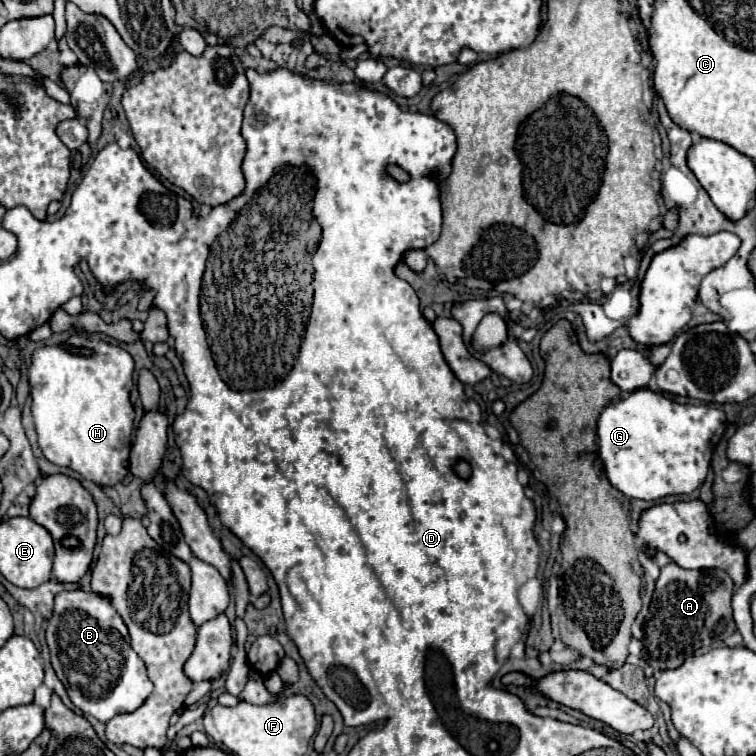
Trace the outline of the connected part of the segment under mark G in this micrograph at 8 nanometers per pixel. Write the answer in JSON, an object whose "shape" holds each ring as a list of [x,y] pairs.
{"shape":[[[639,389],[601,411],[599,455],[611,485],[629,499],[657,501],[667,495],[689,495],[705,481],[713,449],[725,429],[727,417],[717,407],[681,405],[665,395]]]}

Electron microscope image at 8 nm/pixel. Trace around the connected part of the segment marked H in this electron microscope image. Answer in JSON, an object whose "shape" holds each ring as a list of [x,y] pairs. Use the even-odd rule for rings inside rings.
{"shape":[[[73,333],[63,343],[37,347],[31,353],[27,379],[29,379],[29,395],[33,401],[31,413],[33,413],[35,429],[39,435],[39,447],[43,455],[51,463],[69,467],[101,487],[119,483],[127,475],[131,433],[133,433],[133,421],[135,421],[135,411],[129,401],[129,393],[133,389],[133,357],[119,345],[111,345],[101,339],[91,339],[79,333]],[[67,345],[77,349],[91,349],[93,355],[89,357],[73,355],[65,349]]]}

